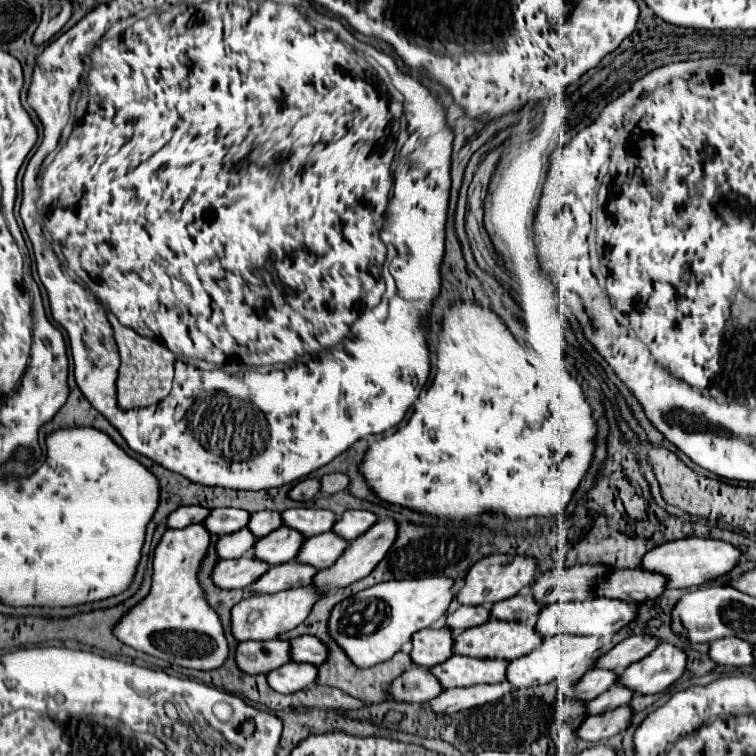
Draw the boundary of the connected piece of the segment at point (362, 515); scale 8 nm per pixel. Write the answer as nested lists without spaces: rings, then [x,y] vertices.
[[[362,509],[346,511],[344,515],[338,517],[334,531],[344,539],[354,541],[356,537],[364,535],[364,531],[368,531],[368,527],[372,527],[372,523],[376,523],[376,519],[378,517],[372,511],[362,511]]]

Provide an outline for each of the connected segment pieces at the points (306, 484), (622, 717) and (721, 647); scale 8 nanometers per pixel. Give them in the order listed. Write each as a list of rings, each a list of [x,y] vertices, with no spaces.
[[[304,479],[296,487],[292,487],[290,497],[296,501],[310,501],[312,497],[316,497],[316,493],[320,493],[320,481],[318,479]]]
[[[630,705],[616,707],[608,713],[592,715],[578,729],[578,737],[586,739],[586,741],[606,741],[612,735],[618,735],[618,733],[626,731],[632,715],[634,715],[634,711],[632,711]]]
[[[724,637],[724,639],[712,641],[708,655],[718,665],[734,665],[734,667],[754,665],[752,645],[744,643],[744,639],[736,639],[736,637]]]

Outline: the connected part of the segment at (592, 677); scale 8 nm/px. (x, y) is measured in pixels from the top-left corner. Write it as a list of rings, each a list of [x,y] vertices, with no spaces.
[[[590,669],[574,687],[574,695],[582,701],[592,701],[596,699],[600,693],[604,693],[610,685],[614,685],[618,681],[618,673],[616,671],[608,671],[608,669]]]

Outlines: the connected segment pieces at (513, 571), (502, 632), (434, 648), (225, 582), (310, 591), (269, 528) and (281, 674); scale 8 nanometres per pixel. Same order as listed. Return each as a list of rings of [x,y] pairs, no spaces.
[[[488,555],[484,559],[480,559],[466,575],[466,583],[464,587],[458,591],[456,599],[462,605],[486,605],[490,607],[492,603],[498,603],[502,599],[510,599],[514,595],[518,595],[520,589],[530,587],[530,583],[534,583],[538,573],[538,559],[534,557],[522,557],[522,555]]]
[[[490,619],[488,623],[482,623],[480,627],[472,627],[456,637],[454,649],[460,655],[468,657],[480,657],[480,659],[518,659],[522,655],[528,655],[528,651],[534,651],[542,643],[542,635],[536,635],[536,629],[526,623],[500,623],[498,619]]]
[[[448,627],[424,629],[412,637],[414,649],[410,657],[416,665],[434,667],[438,663],[444,663],[448,657],[452,657],[452,643],[454,635],[452,631],[448,631]]]
[[[252,555],[220,561],[214,569],[214,583],[222,589],[246,589],[250,583],[256,583],[256,579],[260,579],[260,575],[264,575],[268,569],[268,563],[252,559]]]
[[[308,585],[308,587],[300,587],[300,589],[280,591],[280,593],[274,593],[274,595],[264,593],[264,595],[248,597],[232,609],[232,633],[238,641],[248,641],[248,639],[268,641],[268,639],[274,639],[274,637],[298,627],[308,617],[312,607],[316,605],[316,599],[322,599],[324,595],[326,593],[318,591],[314,585]]]
[[[260,511],[260,513],[254,513],[250,517],[250,523],[248,523],[248,529],[258,539],[262,539],[264,535],[276,531],[278,527],[282,527],[282,523],[280,523],[280,511]]]
[[[290,661],[284,667],[268,673],[268,685],[278,693],[296,693],[306,689],[316,681],[316,667],[310,663],[296,663]]]

